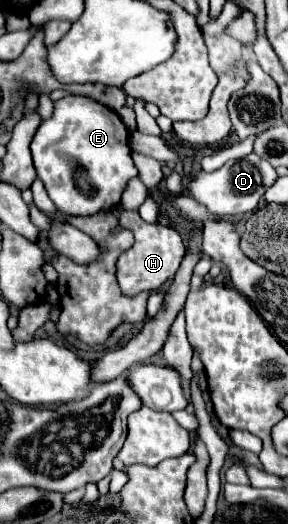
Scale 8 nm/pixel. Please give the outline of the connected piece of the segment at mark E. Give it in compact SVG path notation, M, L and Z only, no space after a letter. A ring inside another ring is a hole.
M82 95L56 101L54 115L42 121L32 139L32 157L36 173L60 213L86 217L120 203L128 179L138 175L130 157L128 139L130 131L118 113L106 105Z

